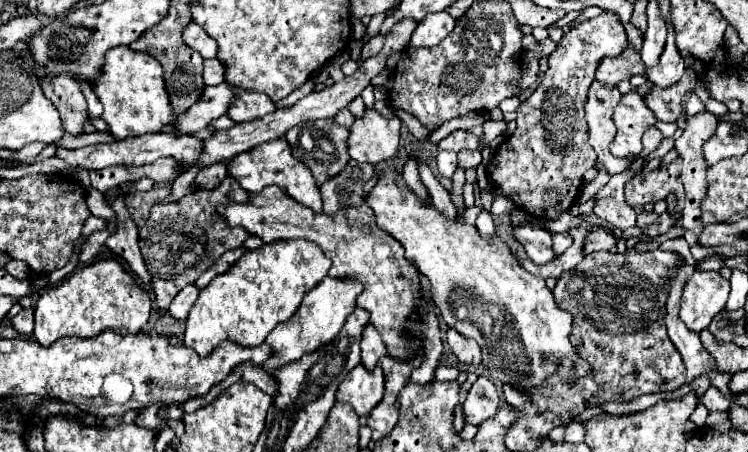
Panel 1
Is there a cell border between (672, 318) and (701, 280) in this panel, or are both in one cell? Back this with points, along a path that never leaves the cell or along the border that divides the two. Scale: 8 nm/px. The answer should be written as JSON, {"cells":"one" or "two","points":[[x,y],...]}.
{"cells":"two","points":[[695,270],[693,275],[689,276],[688,280],[685,280],[685,285],[681,292],[679,316],[690,331],[695,331],[699,334]]}

